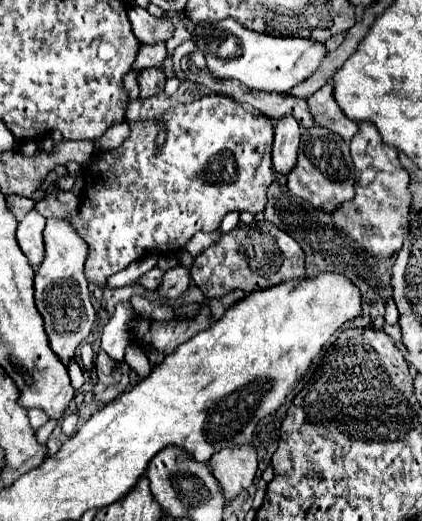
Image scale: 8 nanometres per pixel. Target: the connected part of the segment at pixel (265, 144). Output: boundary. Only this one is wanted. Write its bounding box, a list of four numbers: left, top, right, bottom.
[71,93,275,287]

